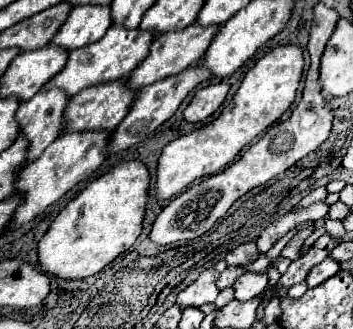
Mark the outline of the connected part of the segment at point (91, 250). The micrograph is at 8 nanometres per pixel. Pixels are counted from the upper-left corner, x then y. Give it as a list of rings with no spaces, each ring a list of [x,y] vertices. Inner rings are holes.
[[[124,161],[94,179],[74,201],[70,201],[48,227],[38,243],[38,265],[44,273],[60,279],[84,279],[100,273],[118,255],[126,253],[142,229],[148,201],[150,175],[144,163]]]

